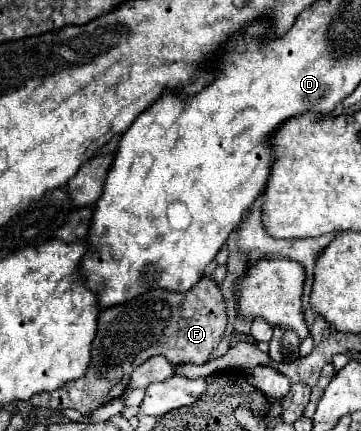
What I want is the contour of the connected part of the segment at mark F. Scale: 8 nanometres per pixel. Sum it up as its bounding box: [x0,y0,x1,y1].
[30,278,226,414]

